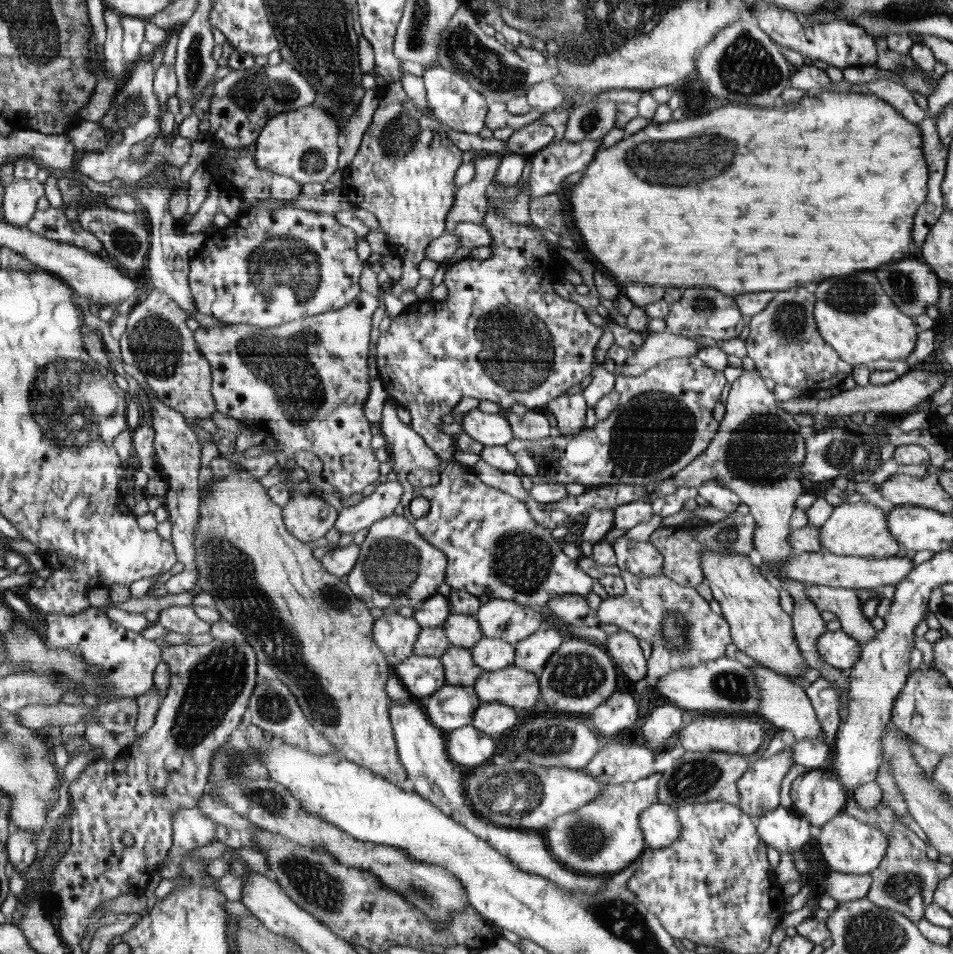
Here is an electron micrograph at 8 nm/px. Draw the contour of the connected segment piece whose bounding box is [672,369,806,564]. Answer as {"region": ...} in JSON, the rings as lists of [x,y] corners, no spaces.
{"region":[[[746,370],[742,371],[742,375],[736,379],[730,386],[729,395],[725,403],[725,414],[723,419],[720,421],[720,430],[716,432],[716,436],[711,440],[710,446],[706,451],[703,452],[698,458],[696,458],[690,465],[683,468],[682,471],[677,473],[672,477],[674,480],[674,485],[676,488],[698,488],[702,486],[703,483],[708,483],[714,480],[726,488],[730,488],[731,492],[739,493],[740,496],[744,496],[746,500],[744,501],[748,507],[750,507],[750,514],[756,522],[756,531],[754,532],[754,547],[760,553],[763,559],[762,564],[781,564],[781,562],[787,562],[791,556],[796,554],[796,551],[788,545],[788,536],[790,536],[791,529],[789,526],[790,518],[795,510],[795,503],[798,497],[803,494],[802,483],[800,482],[802,474],[802,463],[804,462],[804,457],[806,454],[806,440],[800,435],[800,426],[795,422],[792,414],[788,414],[784,408],[780,408],[780,404],[776,401],[777,398],[774,397],[773,391],[768,389],[766,382],[764,382],[764,376],[760,375],[760,371]]]}

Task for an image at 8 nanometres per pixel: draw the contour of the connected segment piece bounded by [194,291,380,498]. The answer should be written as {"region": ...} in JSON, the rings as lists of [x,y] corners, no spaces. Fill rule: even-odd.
{"region":[[[364,291],[356,301],[339,310],[293,319],[274,328],[225,324],[215,328],[200,326],[194,332],[199,348],[211,364],[212,396],[215,397],[216,410],[274,436],[290,458],[302,450],[313,452],[323,462],[324,480],[344,498],[362,493],[366,486],[374,485],[380,478],[380,462],[370,446],[370,421],[364,415],[364,404],[370,394],[370,320],[376,308],[378,298]]]}

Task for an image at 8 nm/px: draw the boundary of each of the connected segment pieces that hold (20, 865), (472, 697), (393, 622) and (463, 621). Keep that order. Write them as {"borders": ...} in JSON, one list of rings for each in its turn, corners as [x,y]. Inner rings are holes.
{"borders":[[[[18,828],[6,839],[6,854],[9,867],[16,869],[21,875],[28,872],[28,868],[36,858],[36,846],[34,846],[34,834]]],[[[445,684],[434,695],[421,700],[423,711],[436,728],[445,733],[466,727],[482,701],[471,686]]],[[[394,610],[388,611],[375,620],[372,637],[393,667],[411,658],[415,643],[423,630],[414,617],[406,617]]],[[[454,613],[440,628],[447,636],[451,646],[472,649],[481,639],[483,632],[474,615]]]]}

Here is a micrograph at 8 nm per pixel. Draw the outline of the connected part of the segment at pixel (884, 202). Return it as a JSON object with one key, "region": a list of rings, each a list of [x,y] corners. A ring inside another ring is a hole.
{"region":[[[827,91],[814,97],[804,95],[797,103],[784,103],[774,107],[730,104],[692,120],[682,118],[680,121],[672,120],[662,124],[652,122],[629,138],[598,151],[580,181],[572,186],[568,194],[570,218],[582,238],[584,250],[594,260],[594,264],[620,284],[640,282],[668,288],[710,286],[732,297],[738,297],[738,292],[785,292],[806,282],[820,282],[830,276],[846,276],[858,270],[872,270],[876,266],[882,266],[882,262],[903,259],[906,254],[915,250],[910,246],[913,244],[910,232],[914,212],[926,198],[926,182],[930,176],[929,170],[926,170],[927,165],[924,164],[922,143],[920,123],[908,122],[896,112],[894,106],[879,100],[875,95]]]}

